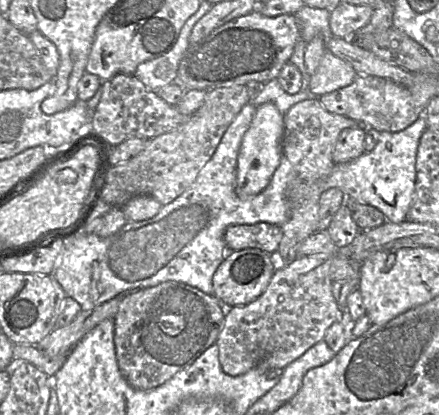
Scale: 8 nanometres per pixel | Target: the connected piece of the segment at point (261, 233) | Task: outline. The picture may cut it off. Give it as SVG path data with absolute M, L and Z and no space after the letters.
M260 222L253 225L230 225L225 231L224 241L232 251L257 248L271 254L278 250L282 236L281 226Z

